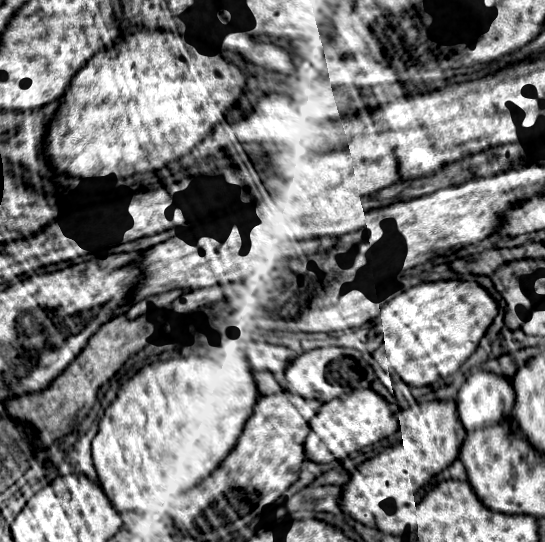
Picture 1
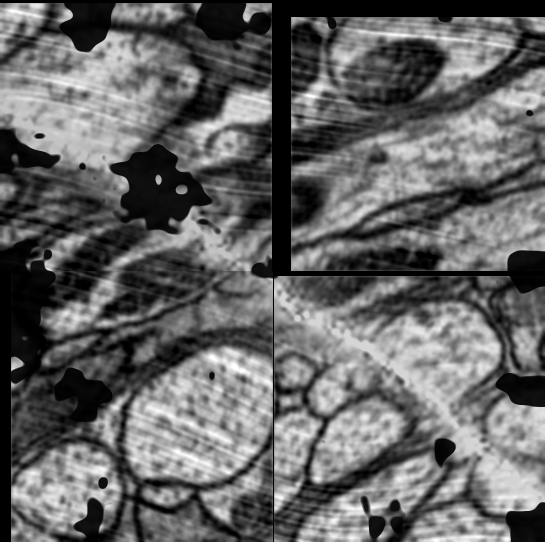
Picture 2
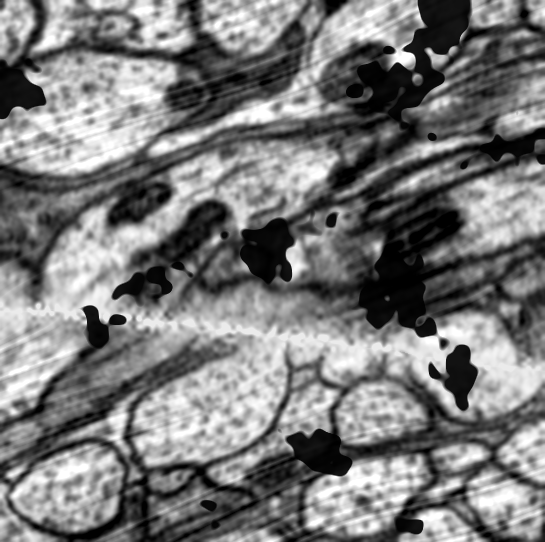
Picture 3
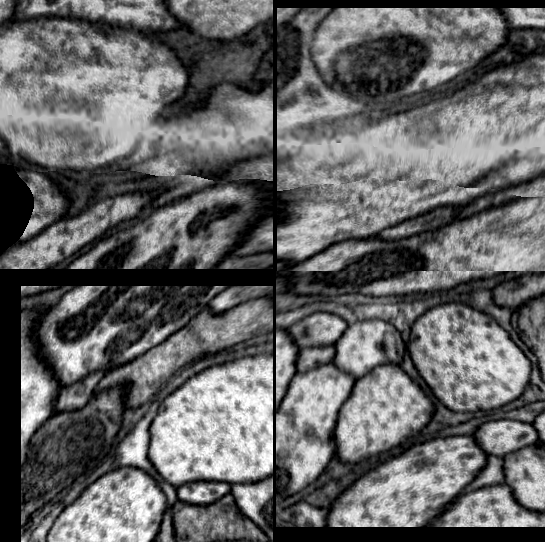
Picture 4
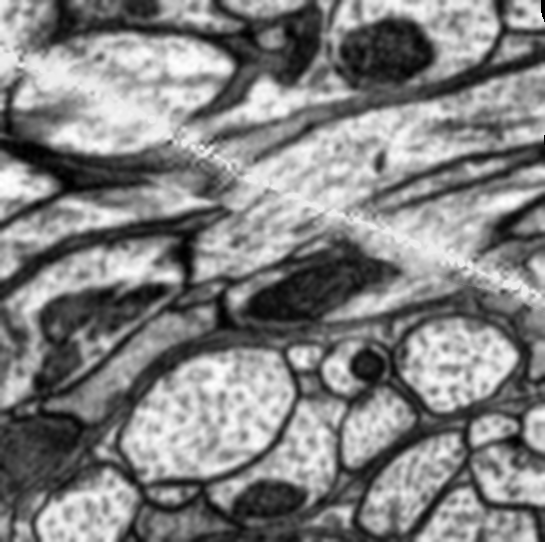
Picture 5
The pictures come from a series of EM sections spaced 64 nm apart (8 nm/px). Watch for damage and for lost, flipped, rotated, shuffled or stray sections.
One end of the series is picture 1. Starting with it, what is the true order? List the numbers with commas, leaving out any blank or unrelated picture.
1, 5, 4, 2, 3

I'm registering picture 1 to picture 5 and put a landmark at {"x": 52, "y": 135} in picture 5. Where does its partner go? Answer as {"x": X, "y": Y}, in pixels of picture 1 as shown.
{"x": 71, "y": 163}

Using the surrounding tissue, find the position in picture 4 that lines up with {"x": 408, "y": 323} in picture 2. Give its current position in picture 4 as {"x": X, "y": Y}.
{"x": 445, "y": 319}

